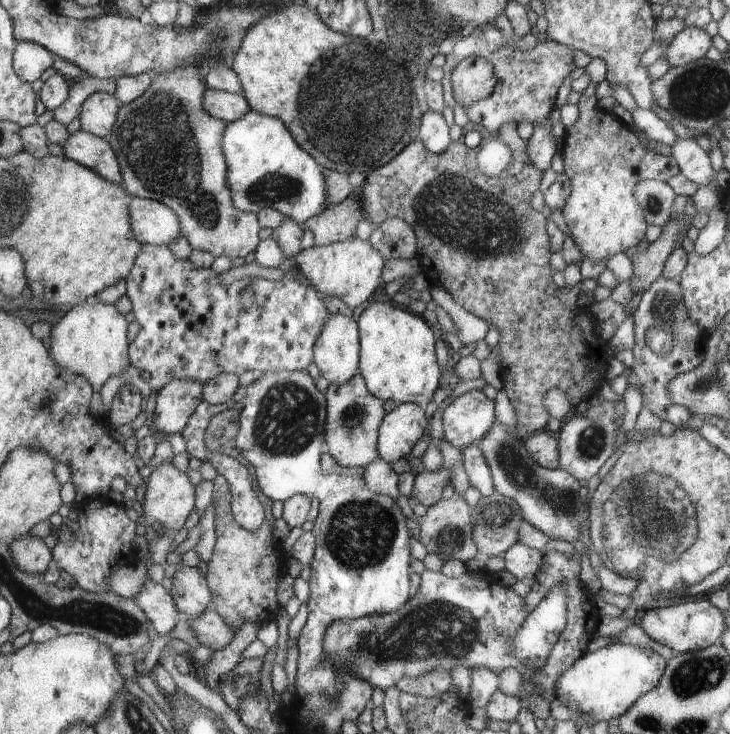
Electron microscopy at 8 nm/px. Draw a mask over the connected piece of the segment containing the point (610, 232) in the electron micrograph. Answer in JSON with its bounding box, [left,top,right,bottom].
[562,84,681,262]

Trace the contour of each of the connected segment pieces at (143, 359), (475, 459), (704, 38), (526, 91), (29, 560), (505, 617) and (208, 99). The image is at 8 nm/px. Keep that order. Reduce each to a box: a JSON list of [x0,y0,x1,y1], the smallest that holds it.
[[125,245,331,392],[460,441,496,497],[664,27,712,67],[441,25,575,171],[8,535,53,575],[326,546,598,702],[203,89,248,123]]

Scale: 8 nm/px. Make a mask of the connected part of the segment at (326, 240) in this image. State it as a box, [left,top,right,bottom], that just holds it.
[304,191,363,247]

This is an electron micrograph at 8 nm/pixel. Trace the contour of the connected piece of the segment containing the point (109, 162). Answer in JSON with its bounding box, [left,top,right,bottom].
[62,131,122,185]

